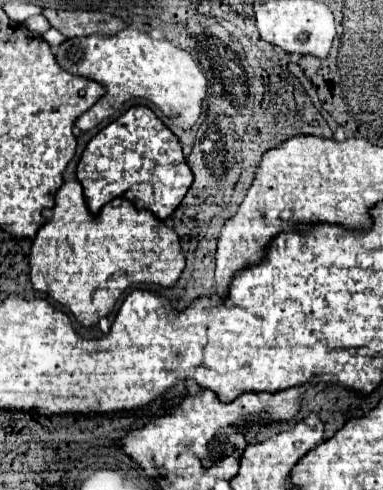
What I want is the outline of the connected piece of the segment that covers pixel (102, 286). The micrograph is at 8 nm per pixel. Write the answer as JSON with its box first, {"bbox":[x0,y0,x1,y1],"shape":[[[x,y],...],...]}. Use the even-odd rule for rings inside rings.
{"bbox":[30,180,184,326],"shape":[[[64,180],[62,188],[56,192],[52,216],[38,230],[30,254],[30,280],[34,288],[38,292],[48,292],[56,302],[66,306],[82,326],[94,326],[102,316],[108,316],[120,294],[132,282],[174,286],[182,270],[184,256],[180,248],[180,238],[172,228],[152,216],[152,212],[138,210],[130,200],[124,198],[116,198],[104,204],[98,214],[92,214],[86,206],[78,180]]]}

